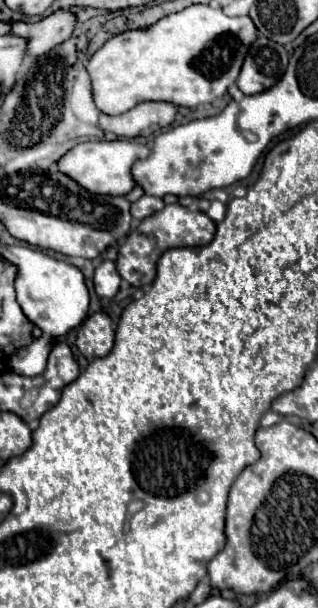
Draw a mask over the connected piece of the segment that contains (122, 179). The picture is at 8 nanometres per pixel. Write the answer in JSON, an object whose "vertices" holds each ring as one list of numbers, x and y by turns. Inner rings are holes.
{"vertices":[[116,139,116,141,94,141,94,143,80,143,74,149,70,149,64,157,58,159,58,169,60,173,68,175,74,179,82,189,94,193,94,195,126,195,132,187,132,175,130,167,138,159,146,159,150,155,150,149,146,145,126,141,126,139]]}

